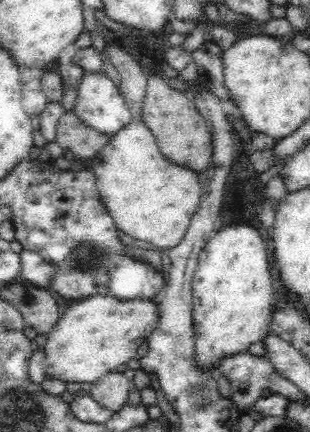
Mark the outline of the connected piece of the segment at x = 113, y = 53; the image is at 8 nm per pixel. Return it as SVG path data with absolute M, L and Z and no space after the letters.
M105 45L102 59L109 58L122 81L119 90L122 97L128 103L142 104L144 93L146 93L147 76L142 71L142 65L136 62L132 55L128 54L122 47L116 45Z

